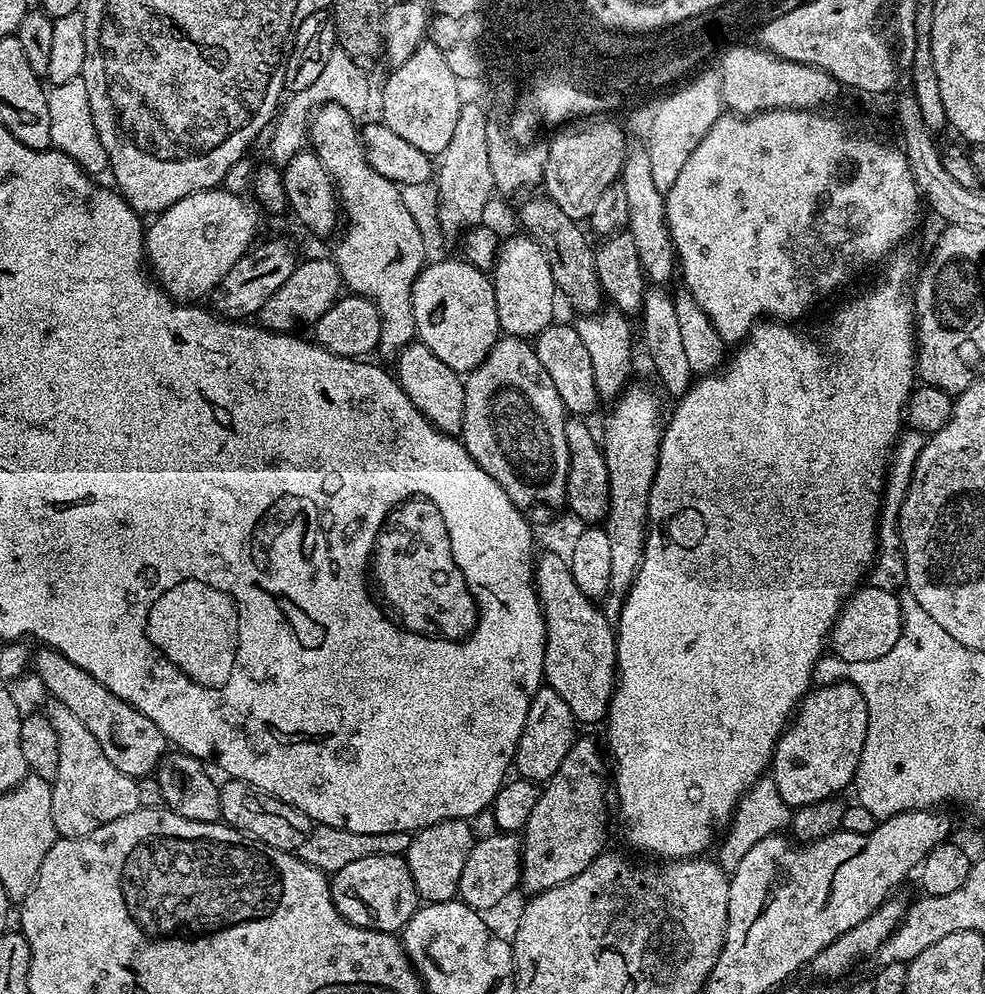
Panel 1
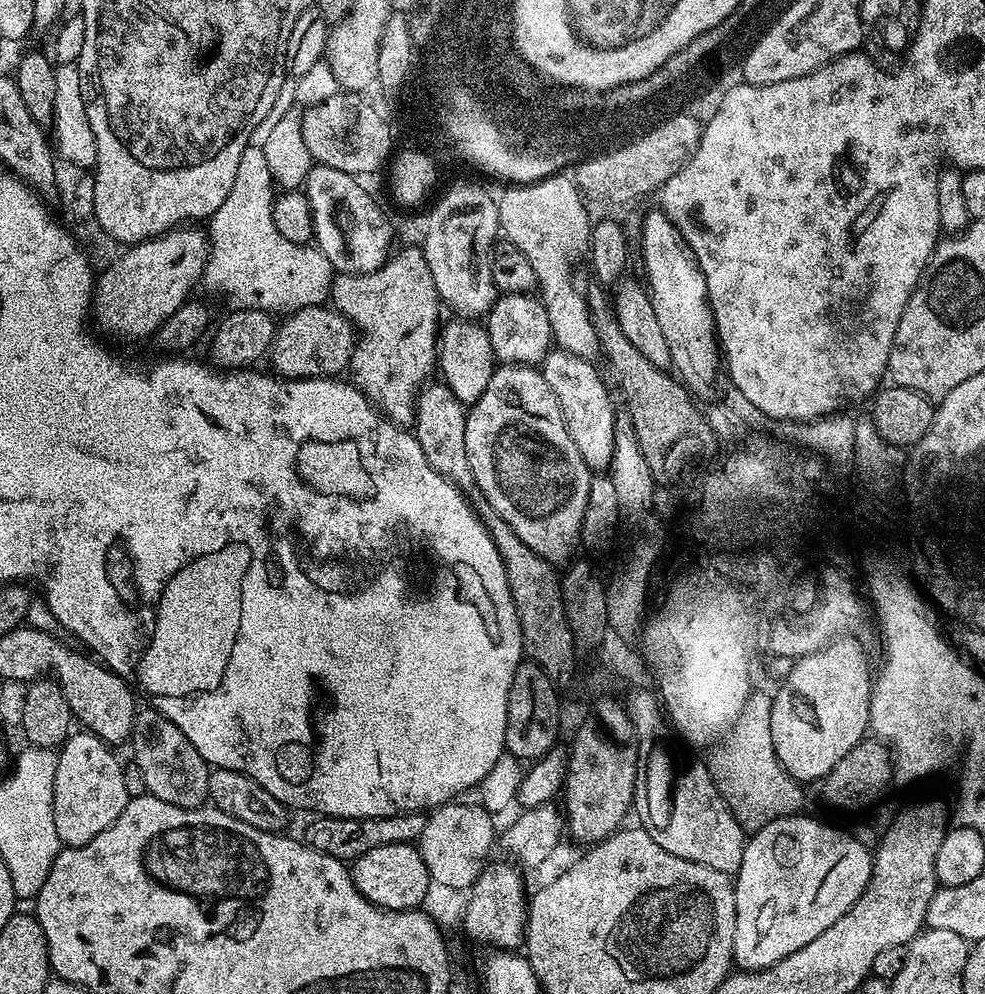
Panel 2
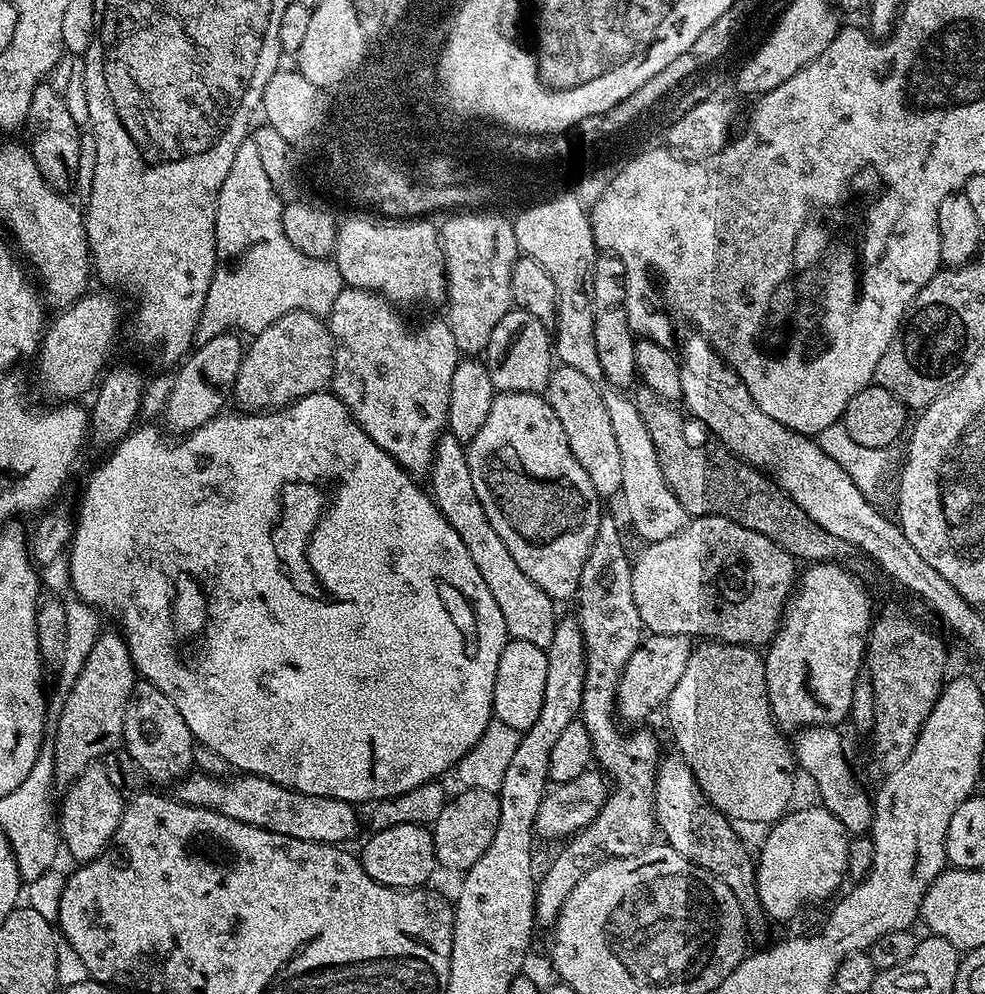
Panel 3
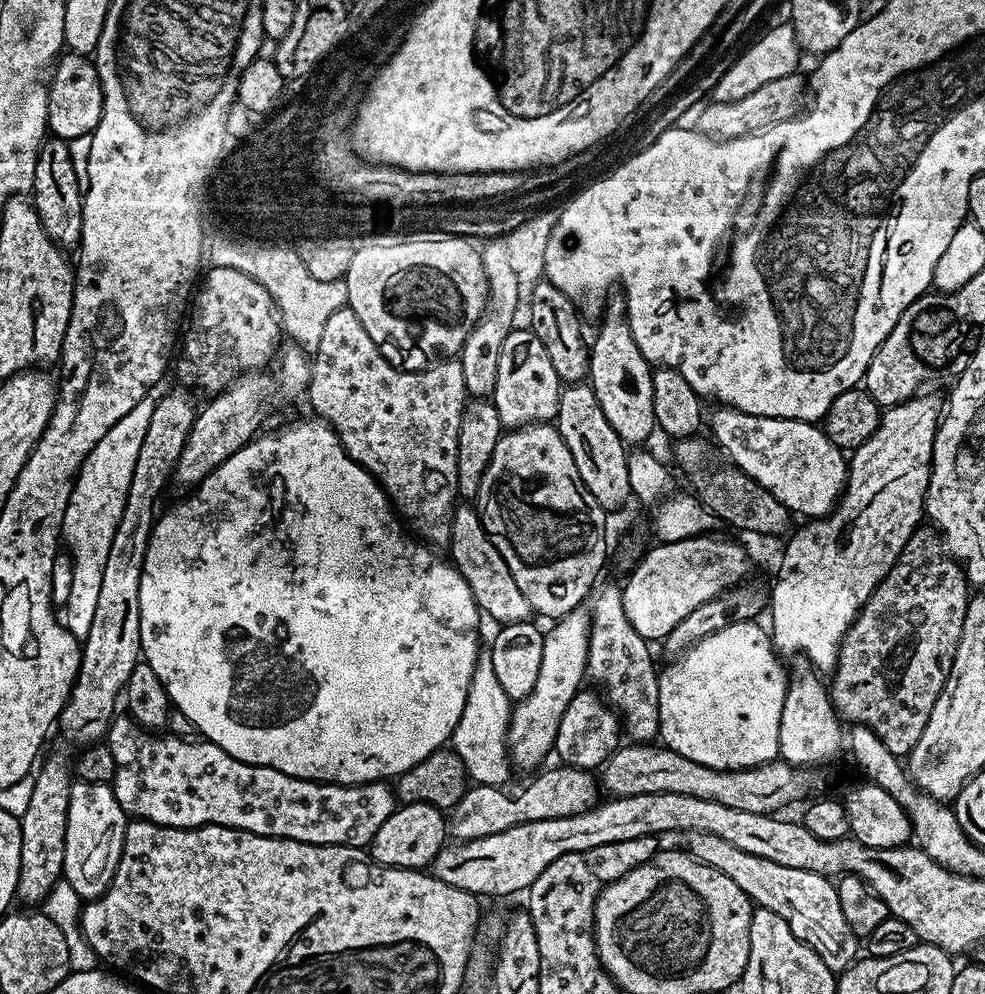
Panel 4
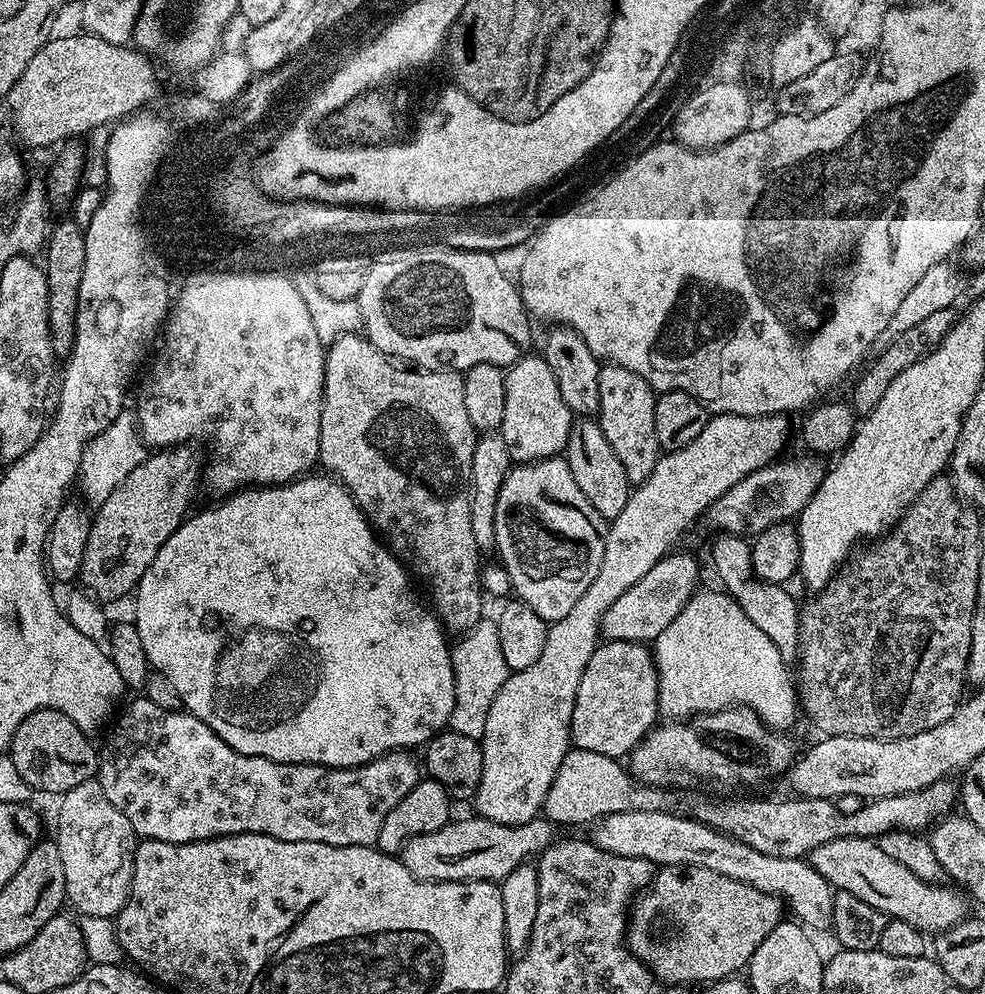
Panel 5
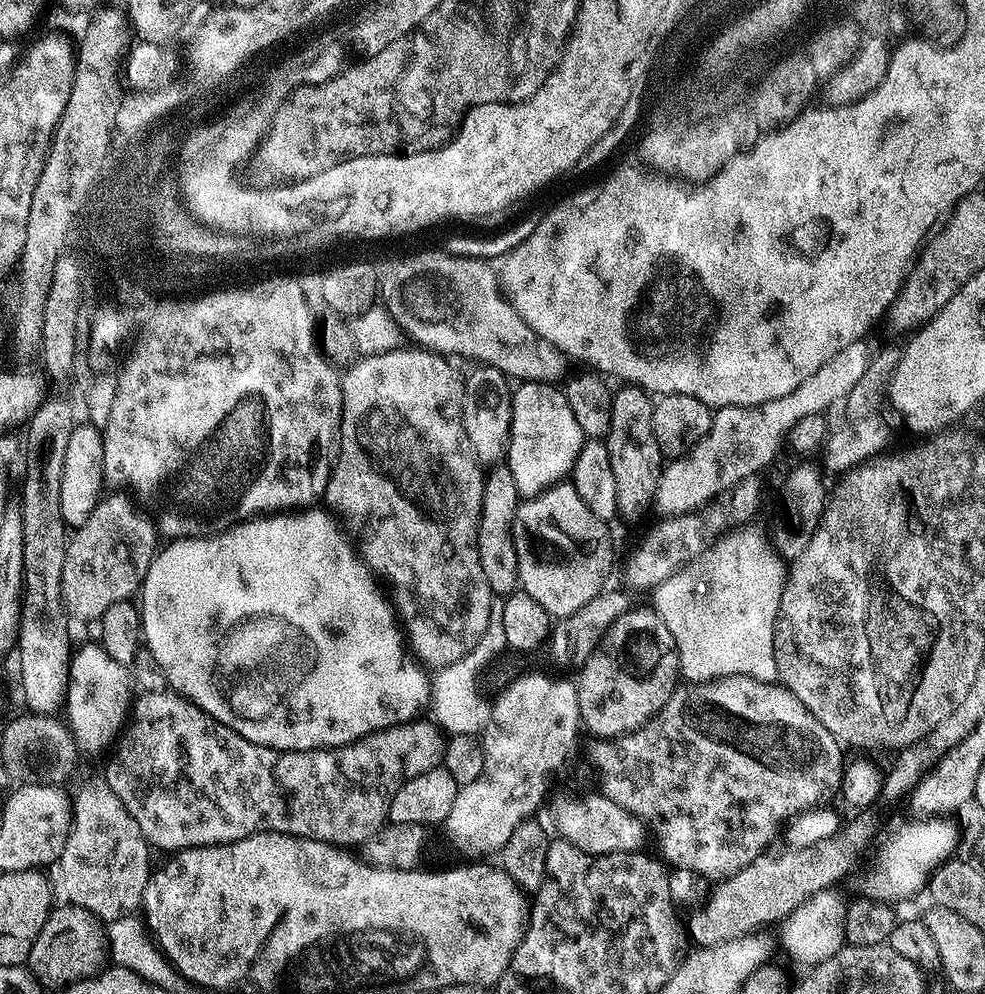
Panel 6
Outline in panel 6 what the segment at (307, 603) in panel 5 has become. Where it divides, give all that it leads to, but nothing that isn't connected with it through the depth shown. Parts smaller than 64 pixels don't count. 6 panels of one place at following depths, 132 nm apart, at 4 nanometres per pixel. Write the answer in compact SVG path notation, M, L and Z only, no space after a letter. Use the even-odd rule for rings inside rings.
M316 511L274 514L254 521L245 521L219 536L200 536L196 540L174 540L165 543L152 557L142 591L138 596L142 640L150 650L156 665L164 671L168 688L185 696L190 703L197 704L202 711L222 722L230 730L242 734L242 738L279 752L341 748L344 744L352 744L372 732L381 732L383 728L408 723L419 713L416 711L423 704L425 707L429 703L429 673L415 663L412 665L404 661L406 650L402 645L398 620L393 614L391 605L384 602L376 586L377 577L360 560L353 545L338 527L337 521L327 511L324 511L325 513Z

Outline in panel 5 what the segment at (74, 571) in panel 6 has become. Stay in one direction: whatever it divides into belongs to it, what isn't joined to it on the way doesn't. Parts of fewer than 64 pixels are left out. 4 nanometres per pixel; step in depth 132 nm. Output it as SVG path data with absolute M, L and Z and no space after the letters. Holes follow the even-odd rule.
M173 446L171 448L162 448L153 451L151 454L145 455L140 465L131 470L127 474L124 481L110 494L100 506L95 509L94 515L91 517L92 525L90 526L90 538L86 538L86 554L82 554L82 566L78 577L79 583L84 583L87 595L95 598L97 601L104 600L120 600L124 595L135 593L136 586L139 584L142 574L146 574L146 570L150 566L150 562L154 562L154 558L158 554L158 550L166 542L166 538L170 538L170 534L174 534L174 530L178 530L178 526L183 524L189 515L188 507L192 504L192 499L196 496L196 487L202 484L202 456L195 452L192 446Z

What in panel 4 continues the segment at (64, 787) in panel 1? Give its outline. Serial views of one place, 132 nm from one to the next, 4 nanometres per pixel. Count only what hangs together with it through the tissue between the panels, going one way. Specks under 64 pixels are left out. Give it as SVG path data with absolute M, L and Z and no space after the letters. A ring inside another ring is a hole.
M80 780L70 790L70 810L66 814L66 854L63 879L74 886L81 901L98 899L110 886L122 858L130 817L118 806L108 784Z

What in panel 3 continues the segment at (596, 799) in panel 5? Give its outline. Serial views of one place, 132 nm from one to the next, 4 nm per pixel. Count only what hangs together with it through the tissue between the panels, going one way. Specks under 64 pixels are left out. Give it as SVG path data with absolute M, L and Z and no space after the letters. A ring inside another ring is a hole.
M465 787L453 800L451 797L430 828L437 865L457 874L467 872L474 862L478 862L478 858L482 858L482 854L486 854L498 826L499 813L500 798L495 792Z

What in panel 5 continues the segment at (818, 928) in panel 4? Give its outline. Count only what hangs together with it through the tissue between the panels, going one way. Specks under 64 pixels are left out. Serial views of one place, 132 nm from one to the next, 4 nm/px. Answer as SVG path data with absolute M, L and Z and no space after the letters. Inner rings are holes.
M636 810L633 813L614 813L597 820L592 829L592 843L610 854L626 858L646 858L650 863L665 868L689 864L714 870L714 874L752 884L766 894L780 897L790 912L797 916L793 917L801 925L809 929L831 929L834 889L826 882L826 878L822 878L822 874L818 874L818 870L812 868L807 859L770 857L700 821L678 816L673 812L651 813Z

